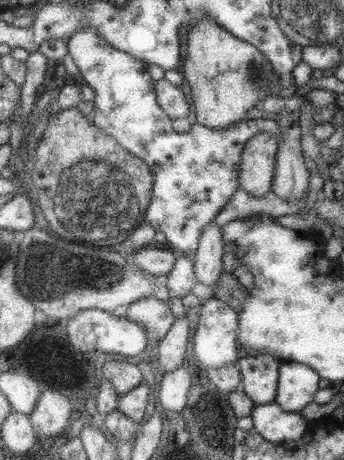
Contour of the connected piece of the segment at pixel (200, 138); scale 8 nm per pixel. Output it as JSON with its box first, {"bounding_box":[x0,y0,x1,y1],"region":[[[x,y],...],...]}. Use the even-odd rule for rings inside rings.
{"bounding_box":[66,30,278,255],"region":[[[94,30],[75,31],[66,42],[82,79],[94,90],[91,122],[150,168],[151,198],[145,220],[154,231],[164,234],[174,252],[191,255],[198,247],[200,233],[239,186],[242,147],[260,131],[272,133],[278,139],[278,124],[270,119],[248,119],[234,123],[234,127],[210,129],[194,123],[187,133],[175,133],[171,120],[156,104],[154,81],[146,72],[147,64],[114,49]]]}

